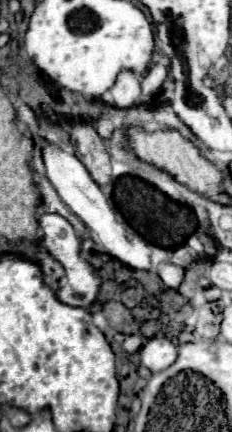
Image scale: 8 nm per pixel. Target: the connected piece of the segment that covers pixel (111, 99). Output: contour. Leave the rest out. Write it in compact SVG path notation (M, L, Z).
M121 70L117 82L99 98L109 106L124 109L139 104L141 96L141 78L133 70Z

